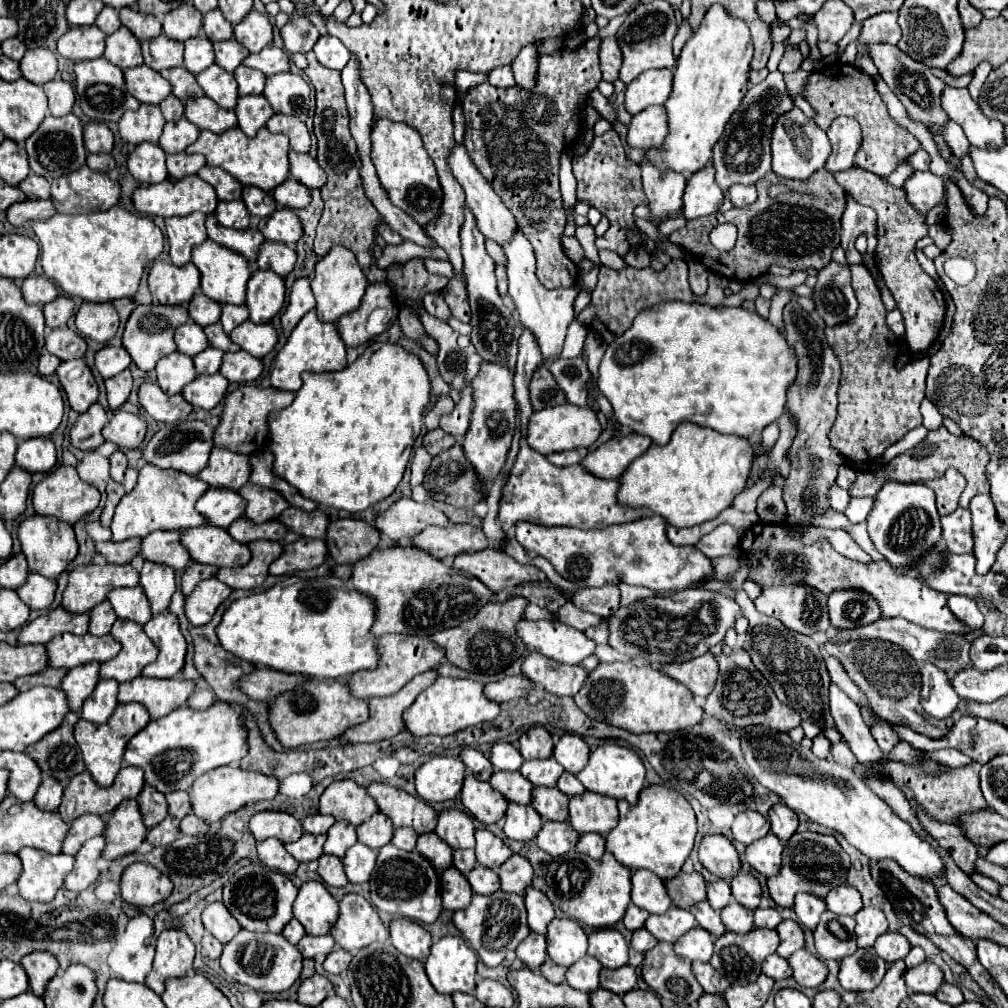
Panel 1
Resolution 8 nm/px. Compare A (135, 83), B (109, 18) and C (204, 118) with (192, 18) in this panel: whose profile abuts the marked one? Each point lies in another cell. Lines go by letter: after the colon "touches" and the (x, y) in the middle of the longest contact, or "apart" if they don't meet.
A: apart
B: apart
C: apart

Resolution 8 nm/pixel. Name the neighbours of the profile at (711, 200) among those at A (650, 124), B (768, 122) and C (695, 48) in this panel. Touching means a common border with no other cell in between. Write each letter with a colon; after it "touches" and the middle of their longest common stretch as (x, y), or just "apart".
A: apart
B: touches (715, 178)
C: touches (697, 171)

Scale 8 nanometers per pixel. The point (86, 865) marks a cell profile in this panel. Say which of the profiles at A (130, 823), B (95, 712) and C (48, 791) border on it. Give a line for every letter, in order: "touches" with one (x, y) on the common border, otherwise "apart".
A: touches (105, 845)
B: apart
C: apart

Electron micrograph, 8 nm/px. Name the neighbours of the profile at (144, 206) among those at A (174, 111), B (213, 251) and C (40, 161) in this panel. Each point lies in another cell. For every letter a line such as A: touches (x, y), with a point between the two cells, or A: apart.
A: apart
B: apart
C: apart

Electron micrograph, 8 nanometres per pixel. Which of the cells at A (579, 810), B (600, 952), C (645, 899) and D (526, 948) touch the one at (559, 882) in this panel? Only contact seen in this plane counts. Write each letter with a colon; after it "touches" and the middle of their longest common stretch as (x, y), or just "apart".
A: apart
B: touches (603, 927)
C: touches (631, 887)
D: apart

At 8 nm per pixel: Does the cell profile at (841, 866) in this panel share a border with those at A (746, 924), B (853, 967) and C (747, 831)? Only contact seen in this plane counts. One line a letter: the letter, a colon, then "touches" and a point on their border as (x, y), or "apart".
A: apart
B: apart
C: apart

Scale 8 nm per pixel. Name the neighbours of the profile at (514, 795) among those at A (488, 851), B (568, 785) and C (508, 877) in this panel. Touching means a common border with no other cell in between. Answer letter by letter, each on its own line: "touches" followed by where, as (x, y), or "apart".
A: apart
B: apart
C: apart

